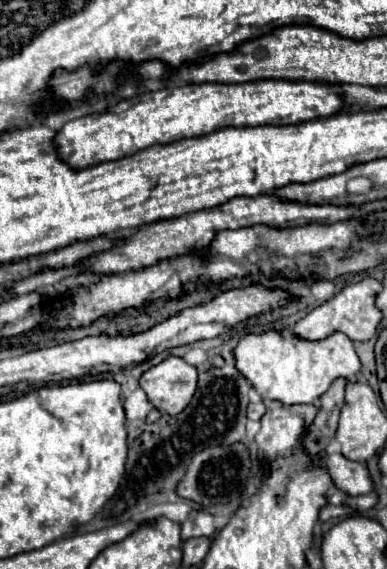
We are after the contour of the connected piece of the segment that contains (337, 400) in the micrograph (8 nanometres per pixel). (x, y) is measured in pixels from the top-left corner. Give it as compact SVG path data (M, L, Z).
M339 377L333 381L329 391L321 395L319 413L317 413L315 421L311 423L311 427L305 435L305 441L303 441L303 447L307 453L317 455L319 451L325 451L331 437L335 435L335 429L339 423L339 413L345 403L345 385L347 385L347 379Z

